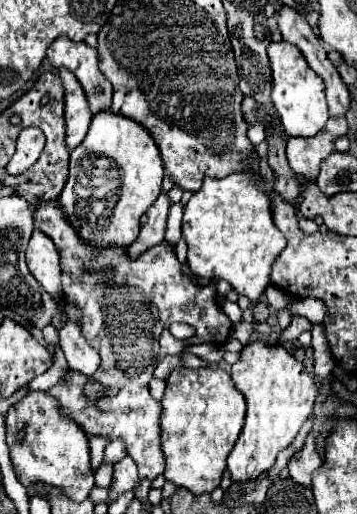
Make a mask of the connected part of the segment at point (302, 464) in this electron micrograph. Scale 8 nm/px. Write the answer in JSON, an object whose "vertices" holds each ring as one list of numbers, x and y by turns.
{"vertices":[[309,435,305,439,305,445,303,449,289,461,289,473,291,473,291,479,305,485,305,487,311,487,311,475,315,469,319,469,323,465,323,459,319,457,317,449,315,449,315,441,313,437]]}

